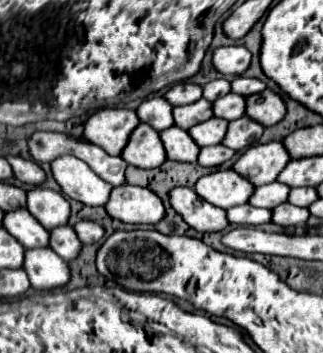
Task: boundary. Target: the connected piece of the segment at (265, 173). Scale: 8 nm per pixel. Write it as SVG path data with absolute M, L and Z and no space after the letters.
M272 141L266 145L252 145L236 163L234 171L248 177L254 185L266 185L276 181L280 171L288 165L290 153L282 141Z

